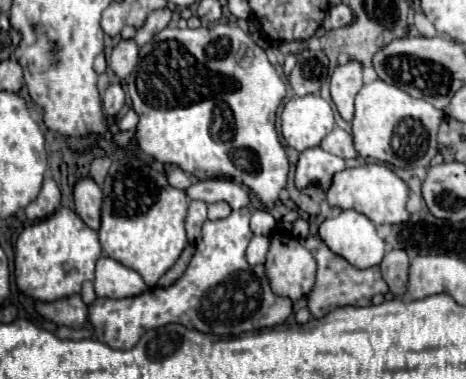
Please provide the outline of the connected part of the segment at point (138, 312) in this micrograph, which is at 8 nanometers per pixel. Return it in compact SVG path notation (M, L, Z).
M248 209L232 211L220 221L206 221L200 241L196 241L196 251L176 283L148 289L136 297L96 299L88 305L88 321L94 327L96 339L112 349L132 349L148 329L168 323L188 325L188 329L214 335L240 335L244 331L284 323L292 313L292 301L272 293L264 265L248 265L246 247L252 235Z

